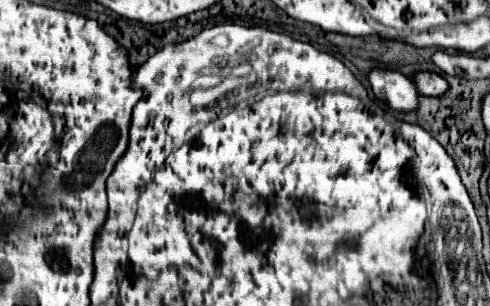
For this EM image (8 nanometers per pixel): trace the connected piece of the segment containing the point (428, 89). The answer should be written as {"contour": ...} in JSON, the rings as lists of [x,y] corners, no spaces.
{"contour":[[[429,71],[417,73],[415,83],[417,83],[417,91],[421,95],[431,95],[431,97],[441,97],[449,89],[449,83],[441,75],[429,73]]]}

